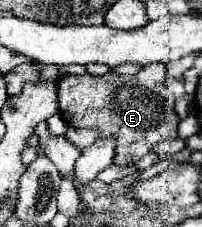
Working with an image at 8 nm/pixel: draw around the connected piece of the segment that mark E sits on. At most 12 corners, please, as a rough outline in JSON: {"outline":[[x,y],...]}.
{"outline":[[163,63],[63,75],[59,113],[113,137],[115,165],[177,139]]}

